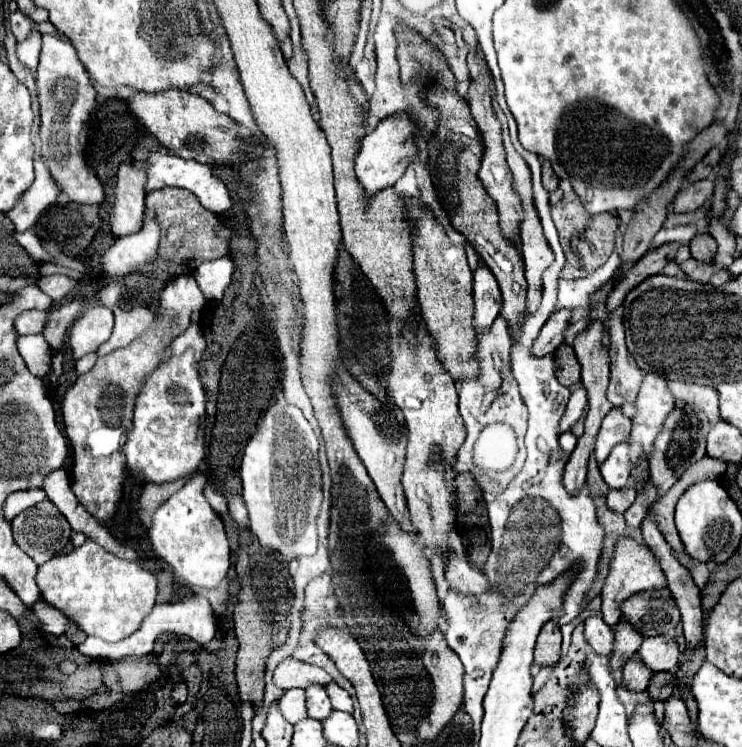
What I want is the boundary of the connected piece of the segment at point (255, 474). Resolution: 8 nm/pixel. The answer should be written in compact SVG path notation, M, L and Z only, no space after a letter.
M279 398L267 410L265 418L259 422L257 432L251 436L241 460L243 500L249 512L251 532L257 536L263 548L271 548L279 552L285 562L291 562L299 556L313 556L317 550L317 516L323 502L317 450L319 450L319 440L311 424L303 418L301 410L289 406L283 398Z

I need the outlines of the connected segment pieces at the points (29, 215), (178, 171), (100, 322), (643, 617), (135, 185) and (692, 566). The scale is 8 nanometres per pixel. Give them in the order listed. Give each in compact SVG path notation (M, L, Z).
M35 154L33 164L35 164L35 180L33 180L31 188L27 188L21 194L19 202L7 212L7 218L15 224L17 232L33 230L35 222L39 220L39 216L51 204L55 204L57 196L61 194L61 188L53 180L49 168L45 166L45 162L43 162L43 158L39 154Z
M157 152L157 166L151 174L151 186L153 188L165 188L165 186L187 188L199 198L199 202L207 210L215 214L223 214L233 206L229 188L225 186L223 180L219 180L213 174L211 166L191 162L173 154Z
M97 306L87 310L69 330L69 346L73 358L95 352L103 342L109 340L113 332L113 312L105 306Z
M667 588L631 596L621 604L621 612L623 620L629 620L633 628L645 638L671 634L681 620L679 610L673 604L671 592Z
M121 162L117 172L117 192L113 204L111 230L115 236L127 236L141 230L145 210L147 172L131 162Z
M677 556L677 560L681 560L681 562L685 564L685 568L693 572L691 576L693 576L693 580L695 580L697 586L705 586L705 584L707 584L707 566L705 566L703 562L699 562L699 560L691 558L691 556L689 556L689 560L687 560L685 556L683 556L683 558Z

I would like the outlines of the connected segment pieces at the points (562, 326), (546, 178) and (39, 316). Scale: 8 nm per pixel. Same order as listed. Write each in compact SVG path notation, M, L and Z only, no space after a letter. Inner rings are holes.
M559 310L555 312L547 324L541 328L541 334L539 338L535 340L535 346L533 346L533 352L537 356L545 356L545 354L553 354L563 342L565 342L565 334L567 334L567 326L569 326L569 320L571 320L571 310Z
M543 160L541 166L543 166L543 186L547 192L553 192L559 186L559 178L555 176L555 172L547 160Z
M31 310L31 312L23 312L15 318L15 328L19 334L43 334L47 320L49 320L47 312Z

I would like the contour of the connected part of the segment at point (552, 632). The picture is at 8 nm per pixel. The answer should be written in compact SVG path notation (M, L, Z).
M547 622L535 646L535 662L539 666L553 666L561 658L561 632L555 622Z

